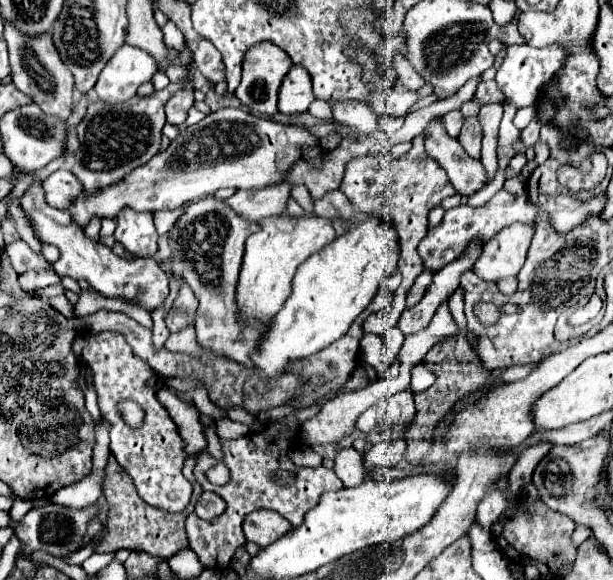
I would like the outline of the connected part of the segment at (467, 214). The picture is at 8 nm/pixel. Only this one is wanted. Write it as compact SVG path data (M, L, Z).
M501 189L489 203L485 203L483 207L477 209L470 208L467 204L461 204L459 207L449 209L445 212L443 219L437 227L431 227L427 231L427 235L423 237L421 245L417 247L425 269L437 273L439 269L443 269L447 263L455 261L457 257L461 257L465 253L465 249L469 247L471 241L479 241L481 245L485 245L487 241L491 241L503 227L511 225L511 223L527 223L527 225L535 225L537 219L537 207L531 202L527 194L519 197L507 193L505 189Z

